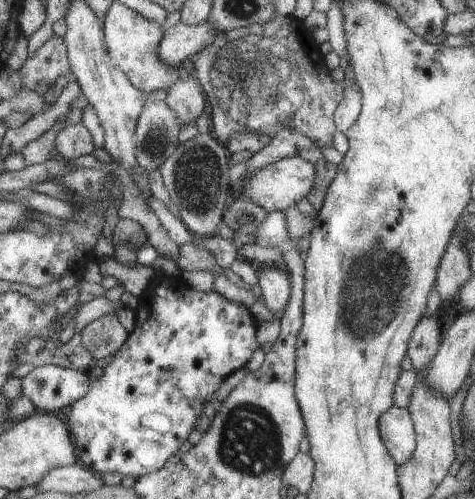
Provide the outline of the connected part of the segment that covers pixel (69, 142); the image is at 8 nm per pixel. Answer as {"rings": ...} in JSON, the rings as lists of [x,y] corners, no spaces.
{"rings":[[[81,122],[63,126],[54,140],[55,153],[68,160],[92,153],[94,147],[92,133]]]}

